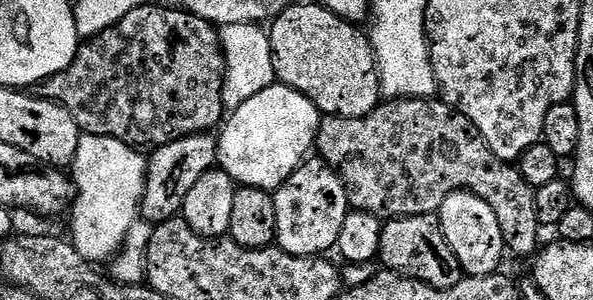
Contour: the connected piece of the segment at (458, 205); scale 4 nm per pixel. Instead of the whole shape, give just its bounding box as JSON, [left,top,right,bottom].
[435,189,503,275]

